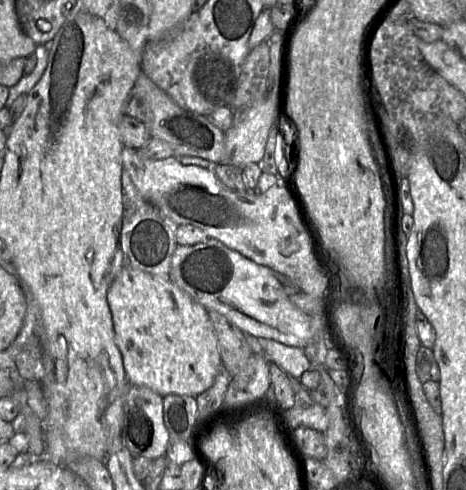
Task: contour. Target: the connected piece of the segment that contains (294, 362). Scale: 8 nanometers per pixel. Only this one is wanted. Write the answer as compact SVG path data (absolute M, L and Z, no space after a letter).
M259 339L264 347L266 359L278 365L290 377L299 379L303 372L312 368L303 348L287 346L273 339Z

